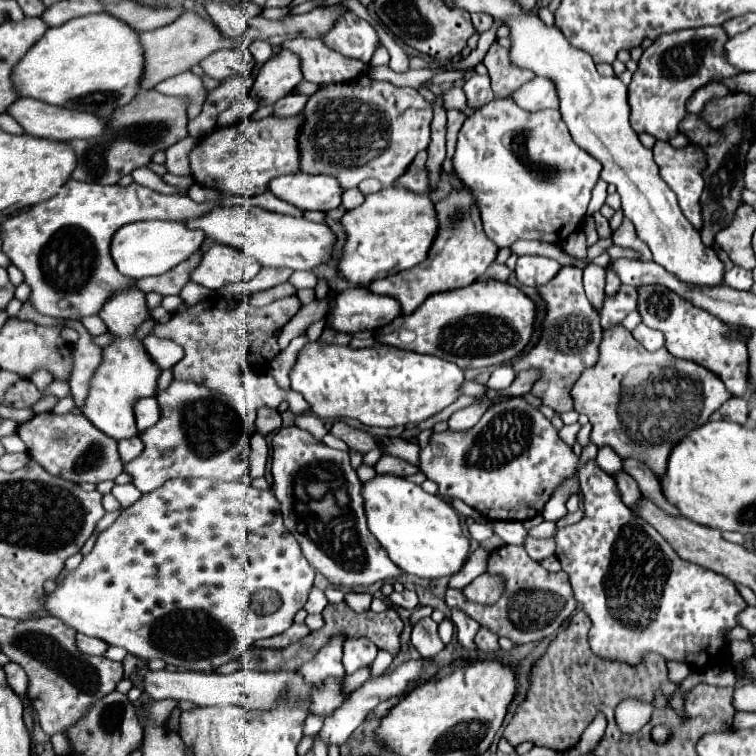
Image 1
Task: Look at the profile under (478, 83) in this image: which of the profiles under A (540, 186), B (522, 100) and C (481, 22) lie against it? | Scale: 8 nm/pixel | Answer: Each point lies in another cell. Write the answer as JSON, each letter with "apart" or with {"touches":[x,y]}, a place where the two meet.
{"A":{"touches":[485,105]},"B":"apart","C":"apart"}

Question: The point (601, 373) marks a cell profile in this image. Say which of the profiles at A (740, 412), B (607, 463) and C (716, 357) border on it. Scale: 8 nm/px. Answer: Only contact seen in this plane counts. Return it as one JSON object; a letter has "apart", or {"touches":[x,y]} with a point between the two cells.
{"A":{"touches":[718,408]},"B":{"touches":[612,449]},"C":{"touches":[700,365]}}

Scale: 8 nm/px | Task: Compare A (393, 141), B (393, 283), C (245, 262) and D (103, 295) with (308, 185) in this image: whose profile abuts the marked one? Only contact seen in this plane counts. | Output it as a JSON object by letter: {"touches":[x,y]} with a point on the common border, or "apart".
{"A":{"touches":[325,175]},"B":"apart","C":"apart","D":{"touches":[285,201]}}

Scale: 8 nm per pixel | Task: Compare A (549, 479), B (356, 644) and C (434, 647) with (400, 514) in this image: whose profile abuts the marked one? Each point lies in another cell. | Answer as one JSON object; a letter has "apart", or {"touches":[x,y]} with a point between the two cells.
{"A":{"touches":[443,497]},"B":"apart","C":"apart"}

